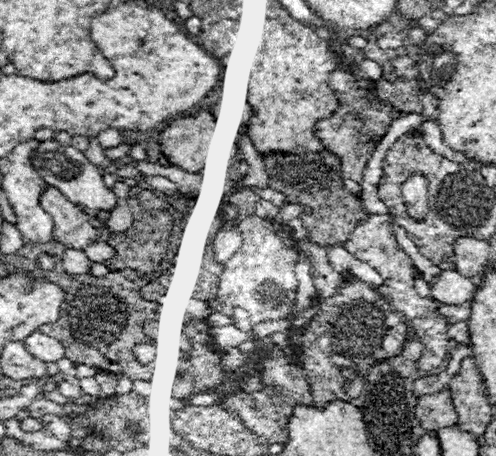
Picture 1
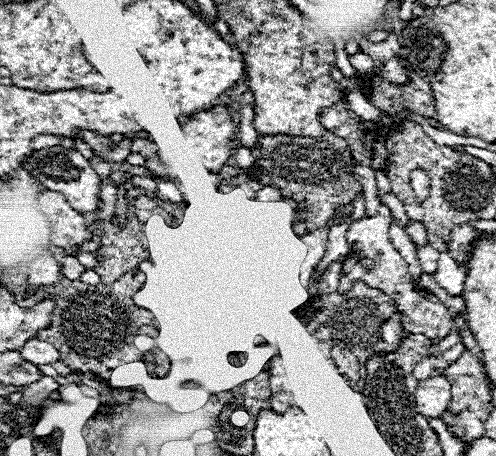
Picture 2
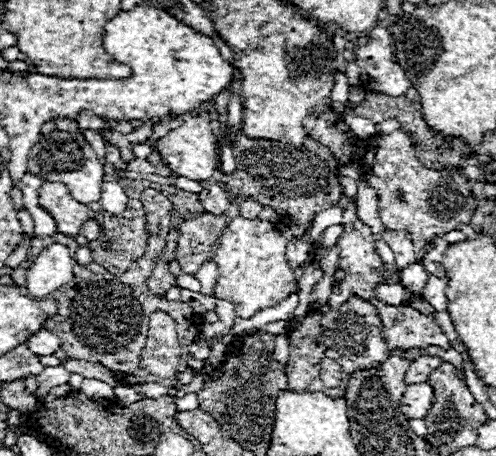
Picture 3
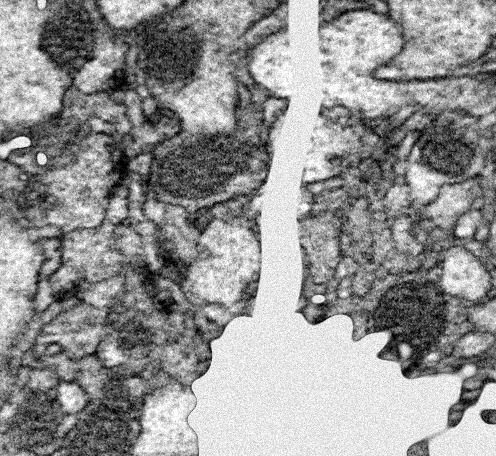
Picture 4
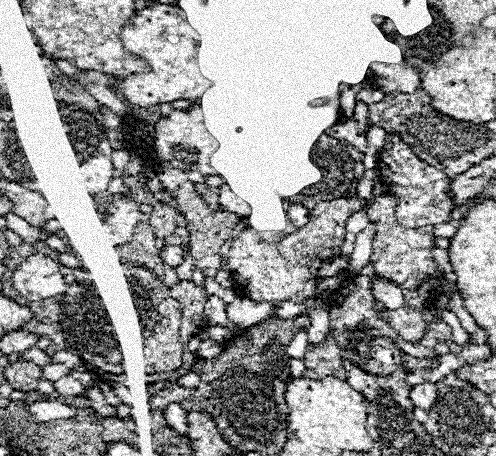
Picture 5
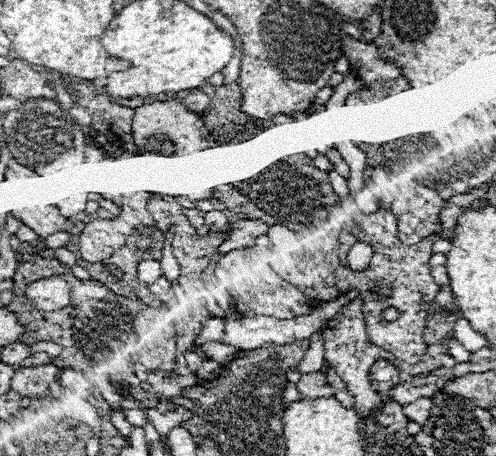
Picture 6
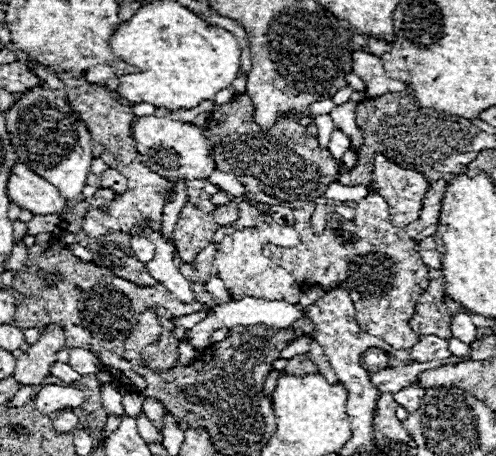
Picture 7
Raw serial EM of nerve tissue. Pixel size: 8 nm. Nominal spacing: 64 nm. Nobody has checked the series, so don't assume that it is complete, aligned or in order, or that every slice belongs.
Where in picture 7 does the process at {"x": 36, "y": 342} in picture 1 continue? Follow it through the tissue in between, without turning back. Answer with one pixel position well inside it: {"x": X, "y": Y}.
{"x": 8, "y": 337}

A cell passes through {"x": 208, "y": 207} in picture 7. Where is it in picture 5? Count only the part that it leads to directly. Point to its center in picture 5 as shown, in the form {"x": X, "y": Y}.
{"x": 210, "y": 195}

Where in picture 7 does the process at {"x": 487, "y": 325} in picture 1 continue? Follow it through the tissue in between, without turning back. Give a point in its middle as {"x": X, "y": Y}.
{"x": 486, "y": 268}

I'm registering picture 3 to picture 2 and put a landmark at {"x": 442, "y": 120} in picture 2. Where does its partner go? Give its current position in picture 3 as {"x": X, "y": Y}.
{"x": 429, "y": 129}

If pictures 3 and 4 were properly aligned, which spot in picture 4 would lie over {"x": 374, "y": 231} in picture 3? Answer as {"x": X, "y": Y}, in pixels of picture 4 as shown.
{"x": 110, "y": 229}

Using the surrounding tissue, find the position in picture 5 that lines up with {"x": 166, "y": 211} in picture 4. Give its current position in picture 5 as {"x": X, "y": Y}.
{"x": 336, "y": 208}

